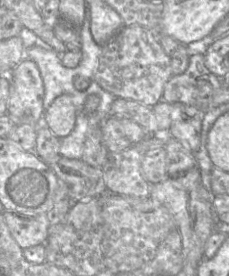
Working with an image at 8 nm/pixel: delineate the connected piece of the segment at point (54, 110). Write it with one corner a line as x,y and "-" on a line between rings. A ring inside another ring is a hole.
62,94
56,97
44,111
42,124
58,138
71,133
76,122
76,108
70,95

